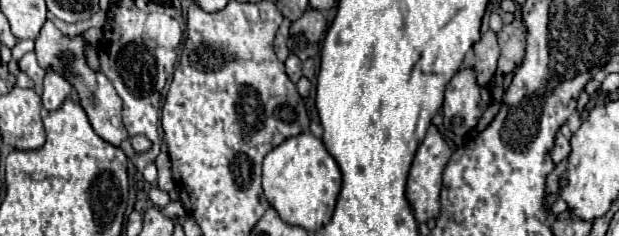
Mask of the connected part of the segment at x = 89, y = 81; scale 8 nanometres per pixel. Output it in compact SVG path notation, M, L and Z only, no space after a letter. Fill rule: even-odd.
M47 20L41 28L41 34L37 36L35 40L35 54L37 54L37 60L41 64L41 68L49 70L53 68L55 72L59 72L61 76L65 76L77 90L79 94L79 104L83 106L83 110L87 112L87 118L93 126L93 130L109 144L113 146L119 146L127 136L127 130L121 122L121 100L115 92L115 88L111 86L111 82L107 82L107 78L103 74L97 74L93 72L87 64L85 64L85 58L83 58L83 48L85 48L85 42L81 36L77 38L67 38L63 36L63 32L59 32L55 28L55 24L51 20Z

